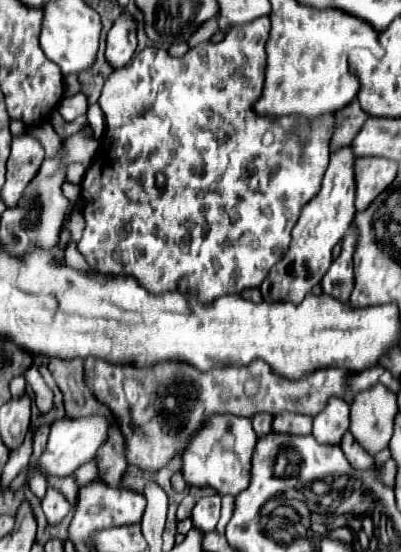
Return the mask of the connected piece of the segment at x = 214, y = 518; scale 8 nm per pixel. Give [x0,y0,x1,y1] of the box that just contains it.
[191,495,221,531]

